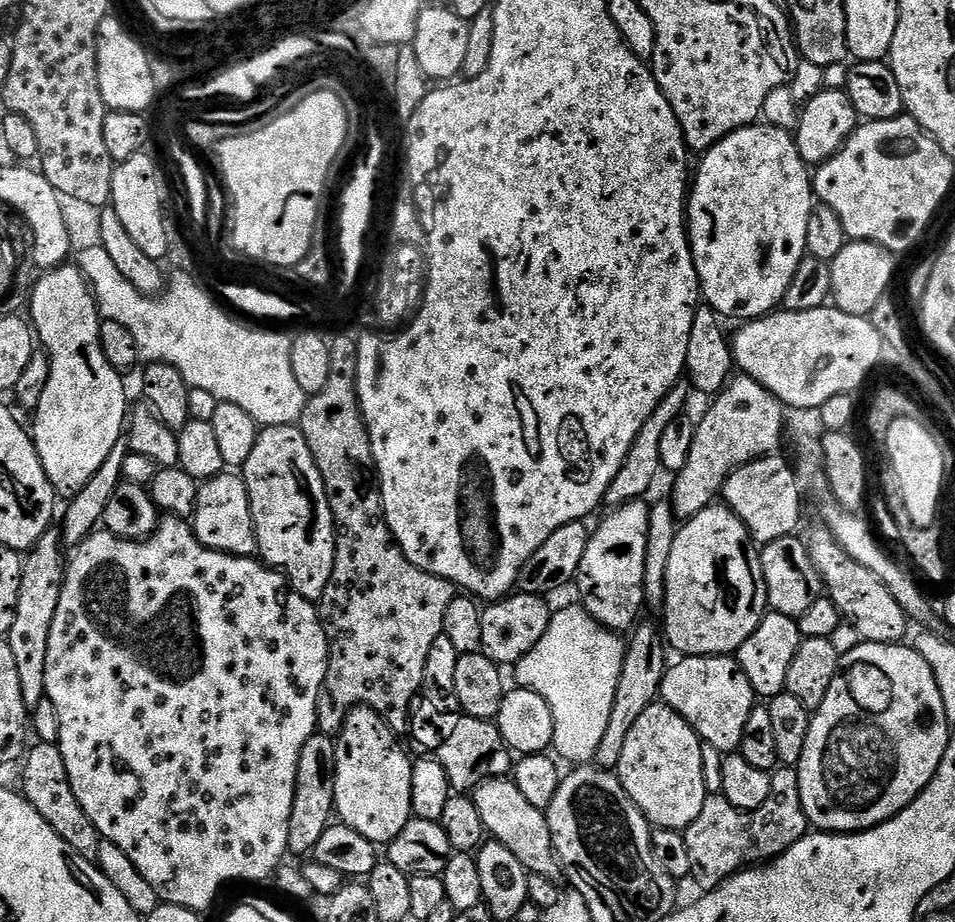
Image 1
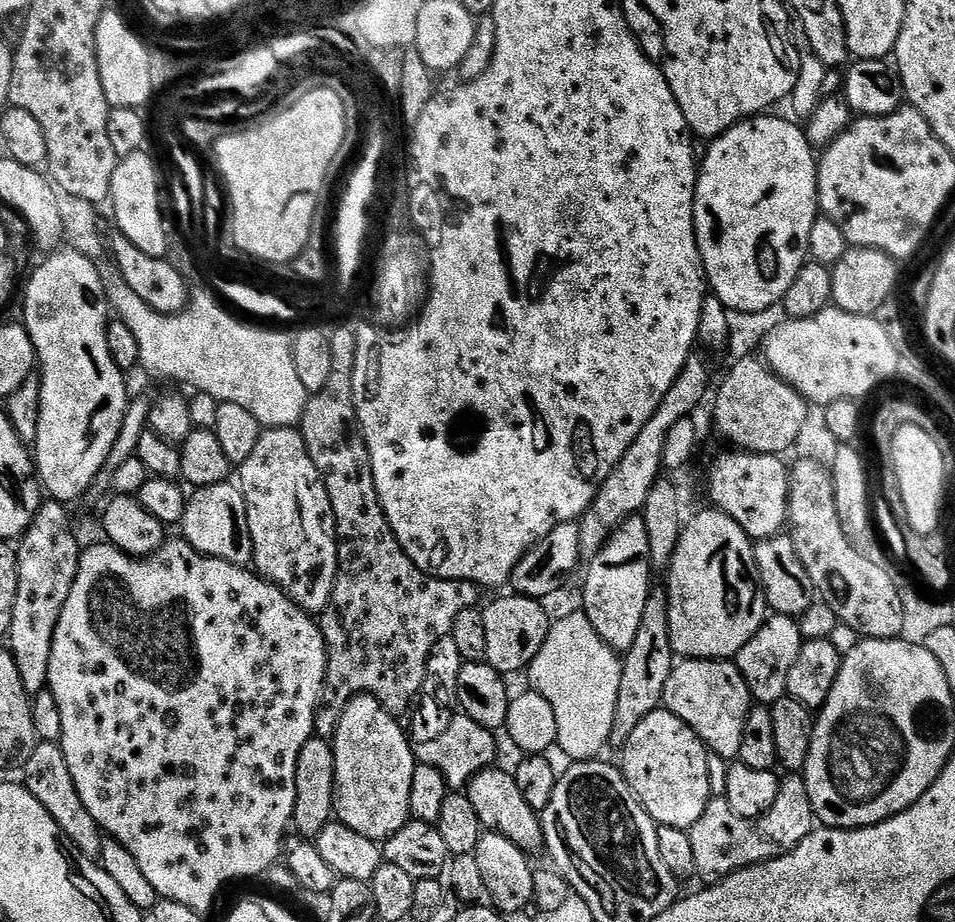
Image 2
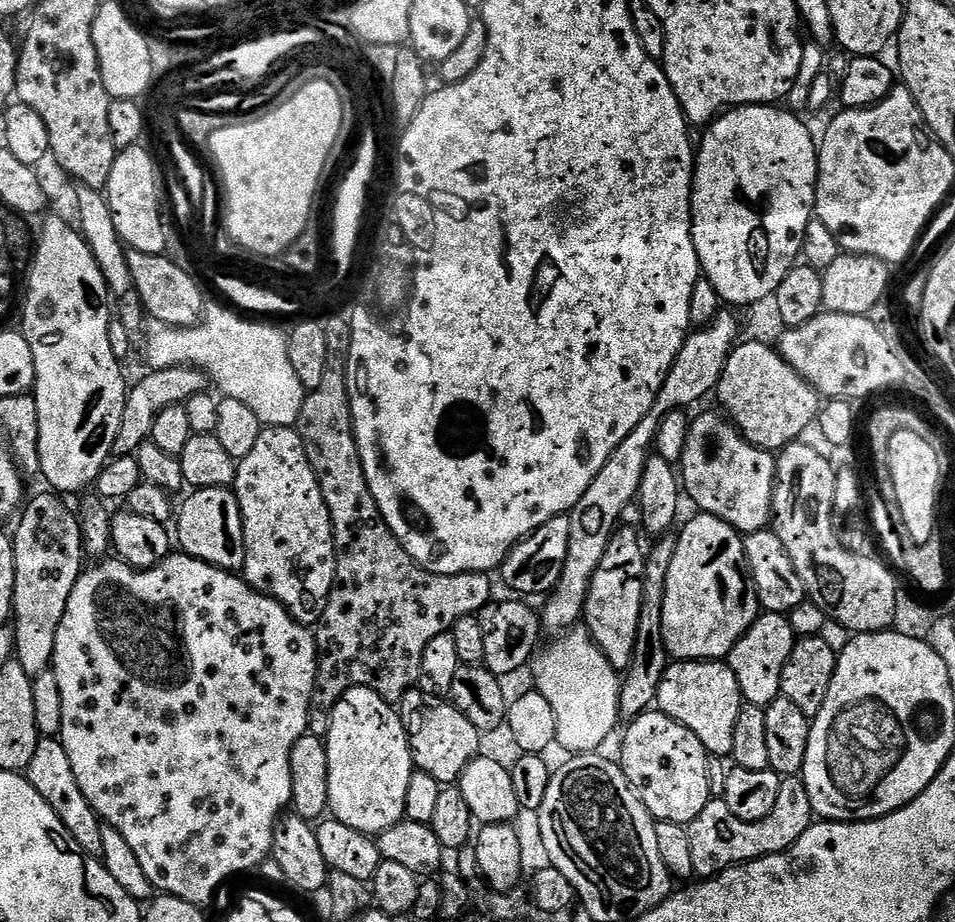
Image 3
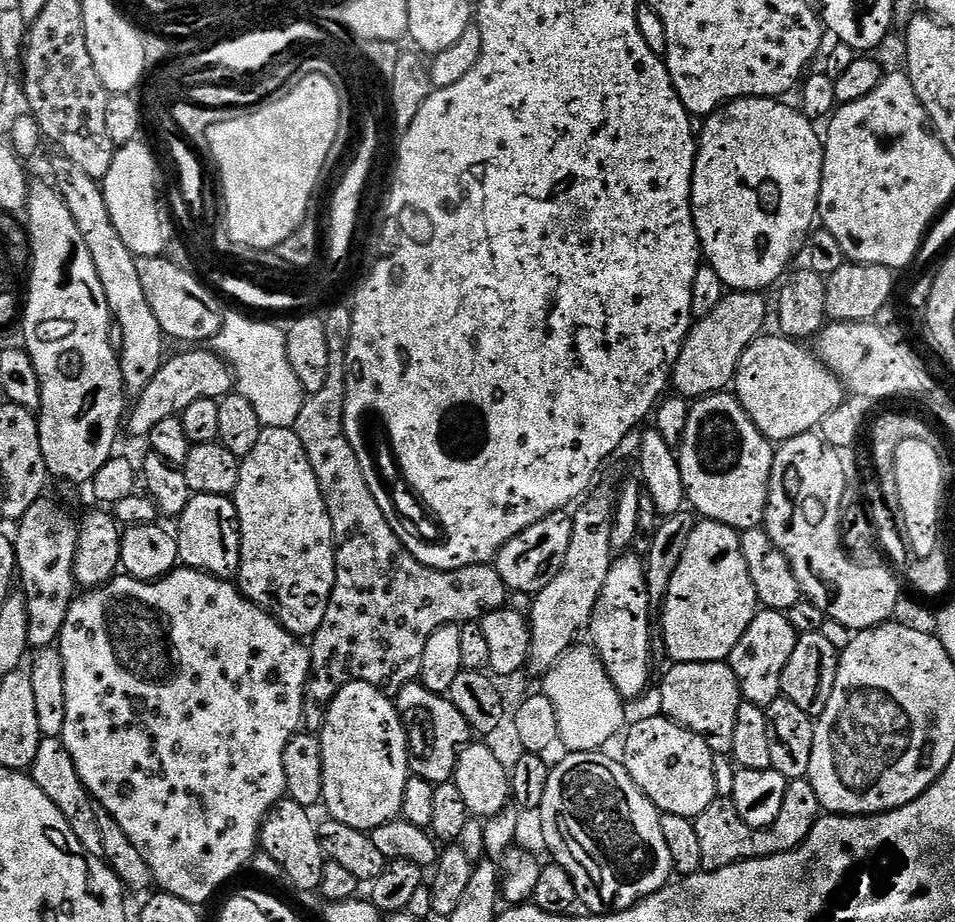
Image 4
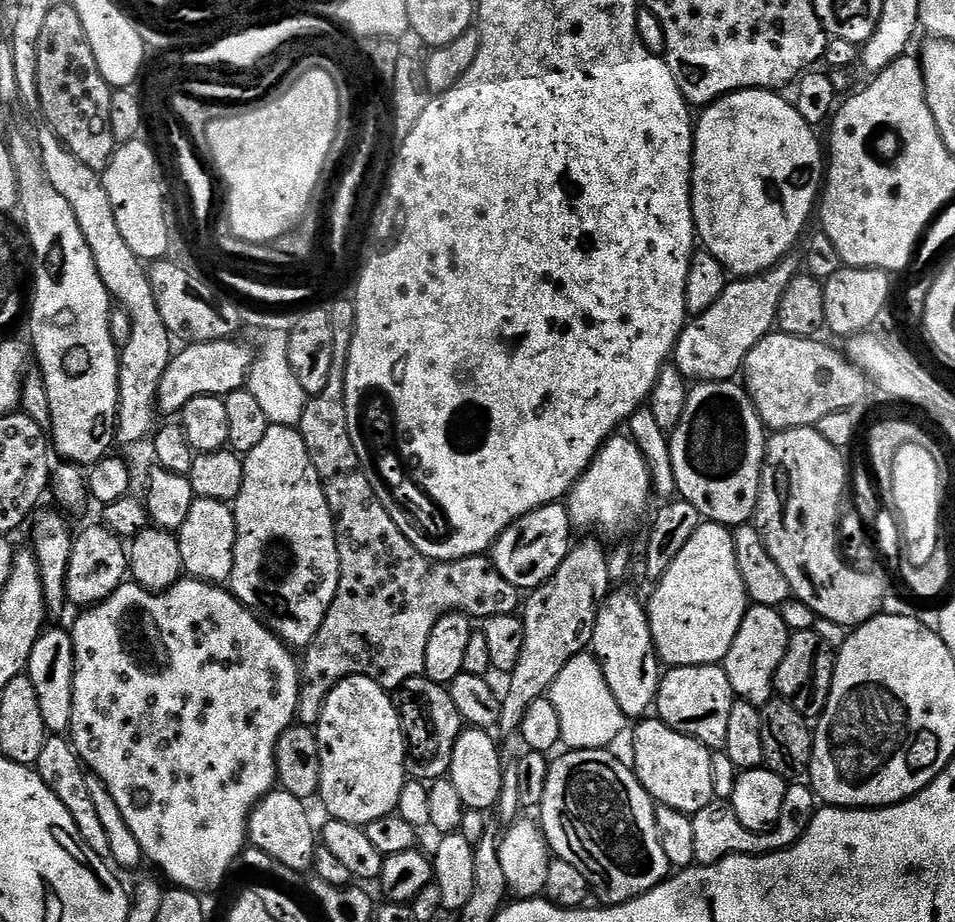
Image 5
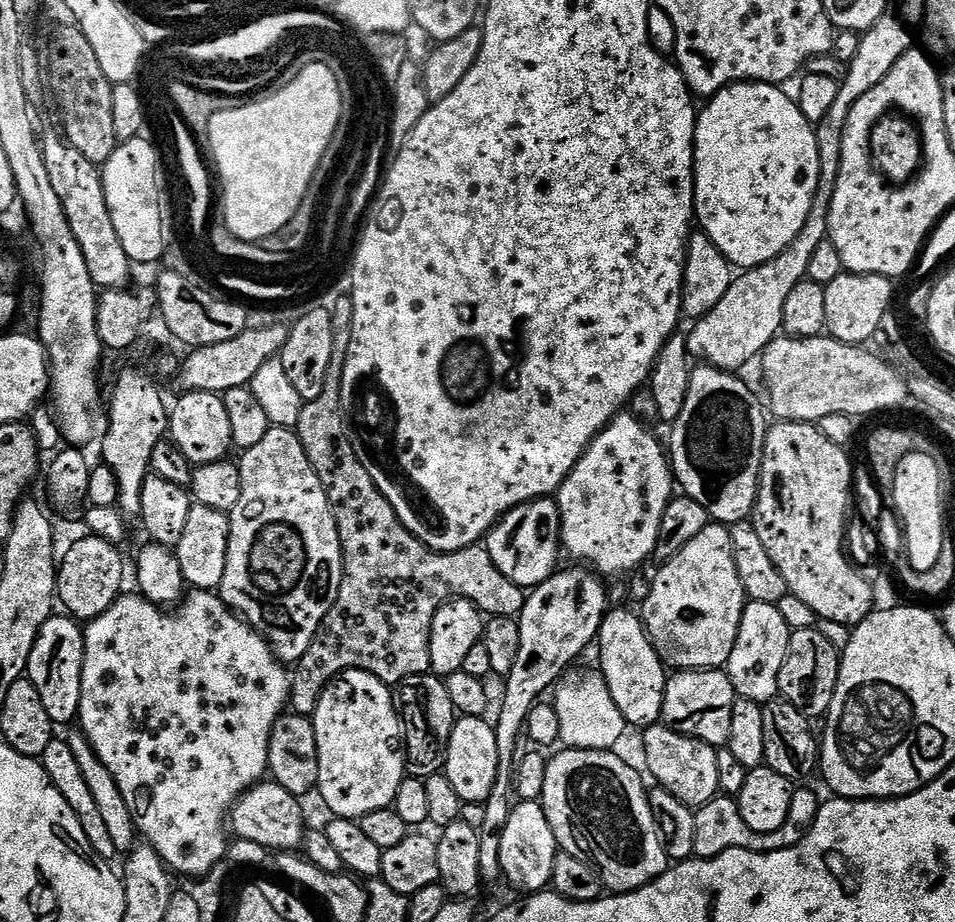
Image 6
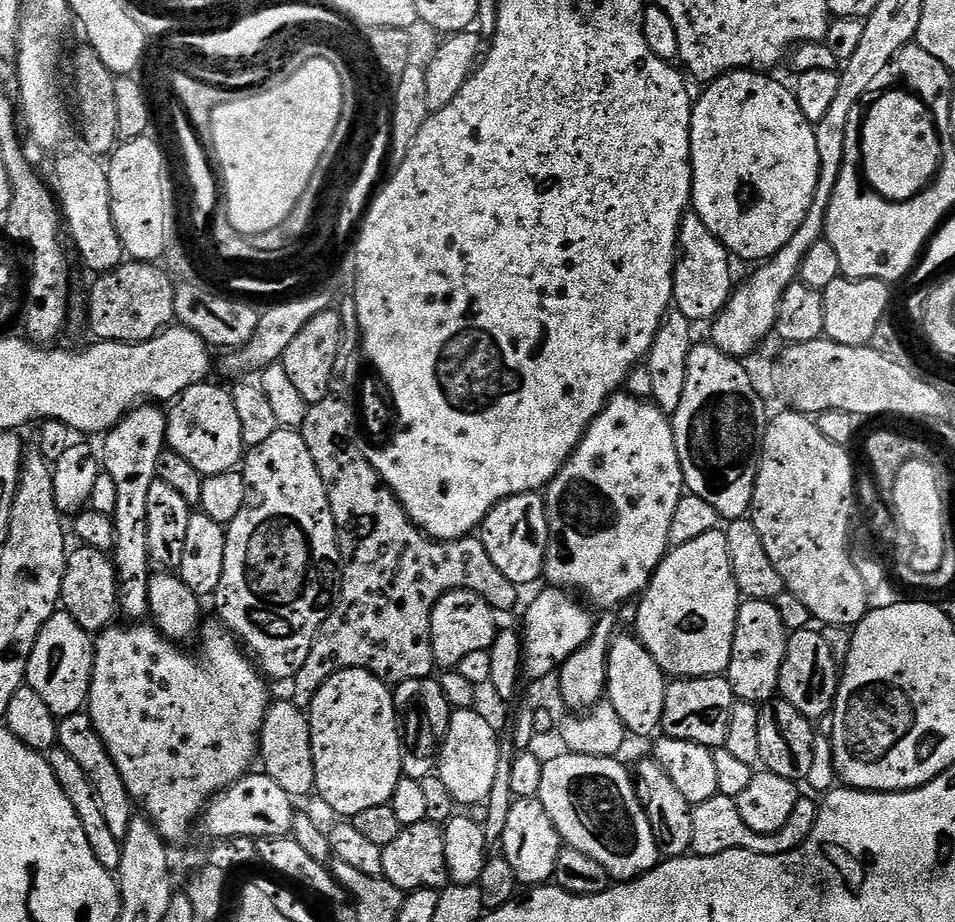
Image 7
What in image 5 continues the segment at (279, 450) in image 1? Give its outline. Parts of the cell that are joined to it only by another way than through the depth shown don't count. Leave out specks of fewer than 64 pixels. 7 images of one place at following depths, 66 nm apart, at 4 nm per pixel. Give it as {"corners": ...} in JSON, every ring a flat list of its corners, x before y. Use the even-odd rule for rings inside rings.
{"corners":[[269,423,266,435,262,442,254,446,243,457,244,473,242,474,242,490,234,502,236,514,236,545,234,546,234,570,230,581,230,591,236,599,241,600,250,611,265,626,271,630,278,639,296,650,307,649,308,643,318,634,322,626,322,618,326,618,326,610,334,602,334,594,338,590,338,578,340,577,340,563,338,562,338,546,336,545,336,524,330,514,330,506,326,502,326,494,322,481,318,478,318,470,314,470,314,462,310,462,310,450,306,450,306,442,302,442,302,434,299,427,291,428,281,424]]}

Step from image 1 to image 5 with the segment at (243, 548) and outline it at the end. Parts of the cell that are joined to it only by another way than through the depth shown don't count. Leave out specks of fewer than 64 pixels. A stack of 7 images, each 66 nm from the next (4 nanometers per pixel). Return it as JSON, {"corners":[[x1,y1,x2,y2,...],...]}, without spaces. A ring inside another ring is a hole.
{"corners":[[198,498,190,506,190,514,186,514,186,522,180,527,178,539,182,566,191,579,218,585,231,581,236,545,236,514,232,504]]}

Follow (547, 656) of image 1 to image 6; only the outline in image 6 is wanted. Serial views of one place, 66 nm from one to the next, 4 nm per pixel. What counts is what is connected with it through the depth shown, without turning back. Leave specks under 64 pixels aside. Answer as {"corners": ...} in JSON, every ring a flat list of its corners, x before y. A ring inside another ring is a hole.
{"corners":[[569,671,555,689,554,705,561,727,560,740,569,748,589,748,599,752,615,749,615,744,626,731,622,710,614,706,614,698,610,698,610,690,599,671,576,671]]}

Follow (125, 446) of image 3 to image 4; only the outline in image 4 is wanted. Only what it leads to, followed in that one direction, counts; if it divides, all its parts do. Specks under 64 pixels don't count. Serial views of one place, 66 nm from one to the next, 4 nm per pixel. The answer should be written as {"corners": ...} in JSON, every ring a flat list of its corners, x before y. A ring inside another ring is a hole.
{"corners":[[184,350,177,356,169,355,164,361,164,365,150,378,150,386,141,392,135,401,136,409,131,409,126,420,126,432,132,436,147,438,150,430,158,426,158,422,171,416,180,416,186,410,186,406,191,406,199,400,219,401,223,396,229,395,233,391,234,381,232,369,228,367,225,360,217,356,211,350,196,352,200,350]]}

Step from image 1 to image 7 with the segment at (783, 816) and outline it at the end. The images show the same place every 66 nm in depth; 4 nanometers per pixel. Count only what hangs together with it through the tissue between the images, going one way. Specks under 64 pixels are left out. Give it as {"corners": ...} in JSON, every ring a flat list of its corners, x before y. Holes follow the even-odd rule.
{"corners":[[718,794,714,798,693,807,694,834,692,835,691,851,695,855,713,856,726,850,741,848,758,854,777,856,778,854,786,854,797,848,802,842,806,842,806,838,814,830,818,811,818,804,815,799,812,801,808,798,801,798,798,806,794,806,794,814,790,814,790,822,786,822,786,826,782,826,782,830,778,830,774,834,758,834,758,830,750,830,750,826,746,826,746,822,742,822,742,814,738,814,735,799,731,795,729,797,724,795]]}

